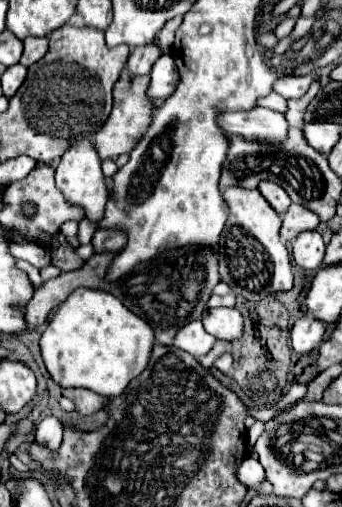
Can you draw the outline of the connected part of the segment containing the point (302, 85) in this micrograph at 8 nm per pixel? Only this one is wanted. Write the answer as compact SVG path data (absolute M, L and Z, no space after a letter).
M303 75L303 77L281 77L273 83L273 91L279 93L285 99L297 99L303 97L311 85L313 77L311 75Z

